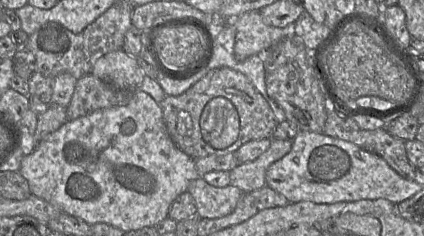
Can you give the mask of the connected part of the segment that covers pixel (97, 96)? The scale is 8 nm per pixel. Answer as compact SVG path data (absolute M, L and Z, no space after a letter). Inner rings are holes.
M86 74L76 81L75 89L67 106L67 120L86 116L96 110L122 106L131 99L132 90L122 90Z

